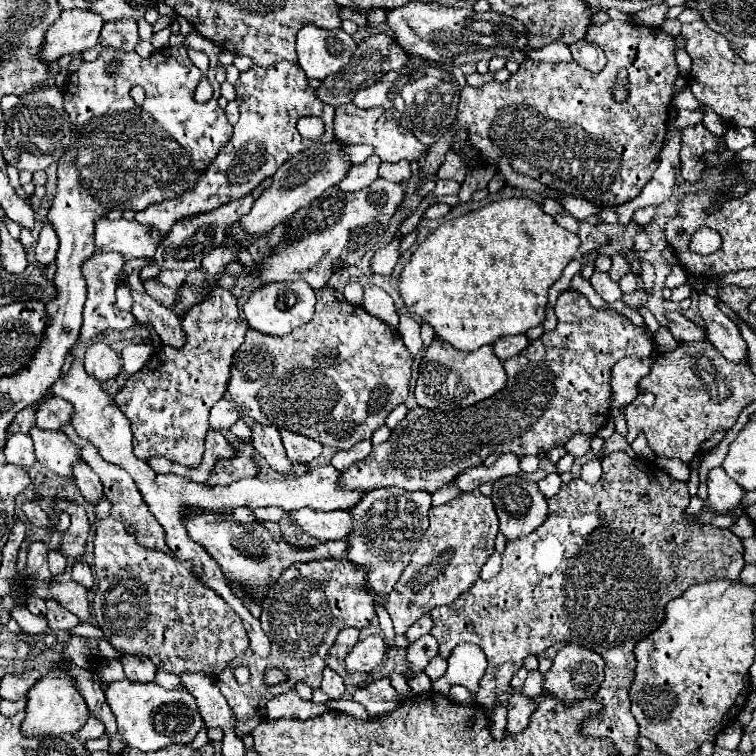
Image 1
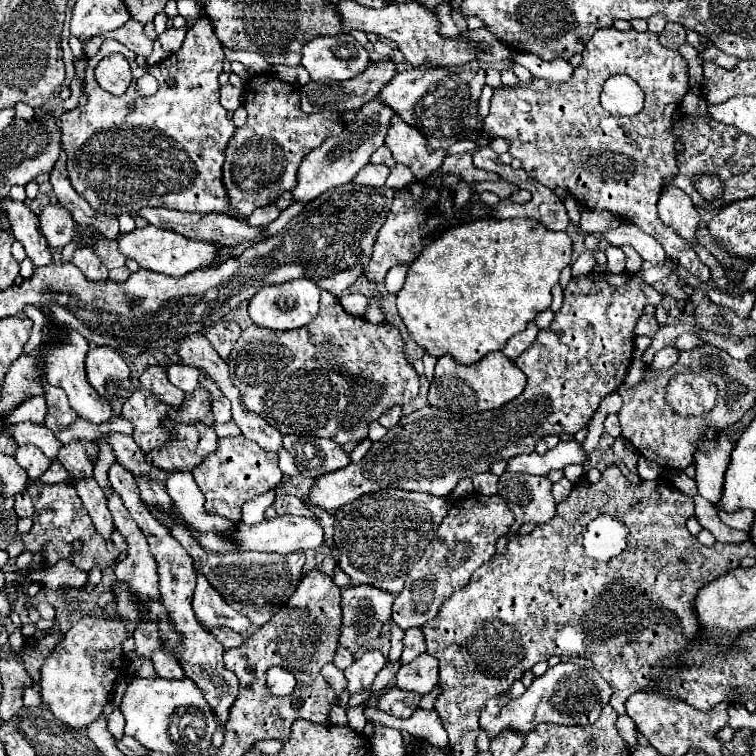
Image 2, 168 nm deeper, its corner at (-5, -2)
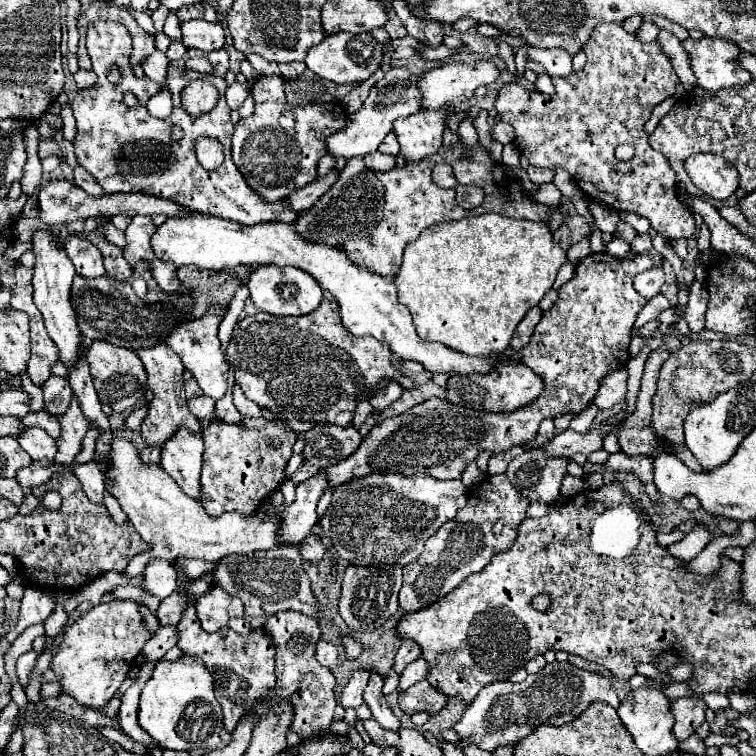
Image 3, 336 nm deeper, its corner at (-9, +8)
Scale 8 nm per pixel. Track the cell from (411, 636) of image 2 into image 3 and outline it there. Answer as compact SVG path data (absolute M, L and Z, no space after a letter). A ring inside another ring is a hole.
M403 641L397 655L395 655L395 671L401 673L407 663L411 663L415 657L421 655L421 649L415 641Z

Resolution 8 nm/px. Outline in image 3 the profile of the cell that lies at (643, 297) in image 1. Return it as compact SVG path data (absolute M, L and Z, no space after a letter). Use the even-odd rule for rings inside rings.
M659 293L659 295L655 295L653 299L649 299L649 301L647 301L647 305L641 309L641 313L639 313L637 321L635 321L632 333L634 333L637 328L645 325L645 323L653 321L659 313L663 313L663 311L665 311L665 309L669 309L669 307L671 307L671 305L669 305L669 301L667 301L661 293Z

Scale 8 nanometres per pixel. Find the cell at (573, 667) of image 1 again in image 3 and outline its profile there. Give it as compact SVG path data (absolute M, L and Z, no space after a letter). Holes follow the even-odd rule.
M555 661L555 663L547 663L545 669L541 669L539 673L527 675L527 679L521 683L497 681L497 683L483 687L477 693L475 701L465 709L463 717L455 723L453 729L463 739L463 745L473 743L487 751L493 751L499 745L521 741L523 737L533 733L537 725L569 723L575 717L579 717L595 701L605 701L613 705L615 709L621 703L607 677L589 673L571 663Z

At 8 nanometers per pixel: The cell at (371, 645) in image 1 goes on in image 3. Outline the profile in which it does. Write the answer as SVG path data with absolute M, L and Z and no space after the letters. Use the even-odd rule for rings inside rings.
M357 669L353 671L347 687L341 693L341 705L343 707L359 707L363 703L363 691L369 683L369 669Z

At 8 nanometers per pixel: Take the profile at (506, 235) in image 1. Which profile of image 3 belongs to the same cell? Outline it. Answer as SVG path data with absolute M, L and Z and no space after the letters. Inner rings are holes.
M485 213L425 229L417 241L411 241L405 247L403 265L395 277L395 285L399 303L411 311L421 339L439 341L449 349L471 357L487 357L507 349L519 321L547 291L551 291L555 275L565 261L567 251L553 239L547 223Z

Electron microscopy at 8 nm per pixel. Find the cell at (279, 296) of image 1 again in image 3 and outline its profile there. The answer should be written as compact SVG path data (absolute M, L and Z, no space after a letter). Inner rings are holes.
M275 265L257 267L247 287L251 291L255 307L271 315L307 315L313 309L317 309L317 305L323 299L323 289L317 285L317 281L297 267L275 267Z

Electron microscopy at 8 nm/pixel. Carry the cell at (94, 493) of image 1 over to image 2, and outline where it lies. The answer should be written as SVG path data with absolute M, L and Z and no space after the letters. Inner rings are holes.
M71 439L69 445L63 445L59 449L59 459L57 459L75 479L91 477L93 475L93 463L87 459L87 451L81 443L81 439Z

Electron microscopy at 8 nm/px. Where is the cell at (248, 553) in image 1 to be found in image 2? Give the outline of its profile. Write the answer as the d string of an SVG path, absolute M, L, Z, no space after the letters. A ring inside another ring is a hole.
M173 471L167 475L165 489L169 497L173 499L175 507L181 511L187 523L195 527L201 533L207 531L219 531L219 533L231 533L231 521L223 519L219 515L209 515L203 507L203 493L199 491L191 471Z

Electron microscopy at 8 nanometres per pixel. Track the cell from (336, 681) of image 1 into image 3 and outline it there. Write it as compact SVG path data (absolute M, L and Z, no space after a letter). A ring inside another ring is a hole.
M319 641L317 645L317 661L329 669L335 669L339 667L339 651L333 643L327 643L327 641Z

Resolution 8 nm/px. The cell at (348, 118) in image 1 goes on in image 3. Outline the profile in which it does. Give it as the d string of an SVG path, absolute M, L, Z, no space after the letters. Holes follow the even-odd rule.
M417 111L409 117L401 117L393 123L393 131L401 145L401 155L419 163L425 157L433 157L441 147L443 137L443 113L441 111Z

